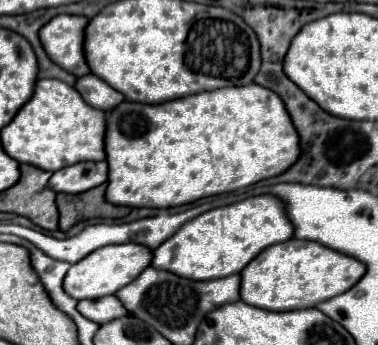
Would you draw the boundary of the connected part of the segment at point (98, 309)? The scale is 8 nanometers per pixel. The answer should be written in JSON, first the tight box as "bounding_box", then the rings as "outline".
{"bounding_box":[78,296,128,324],"outline":[[[104,296],[100,300],[80,300],[78,310],[98,324],[106,324],[108,320],[116,320],[116,316],[126,316],[128,310],[116,300],[116,296]]]}

